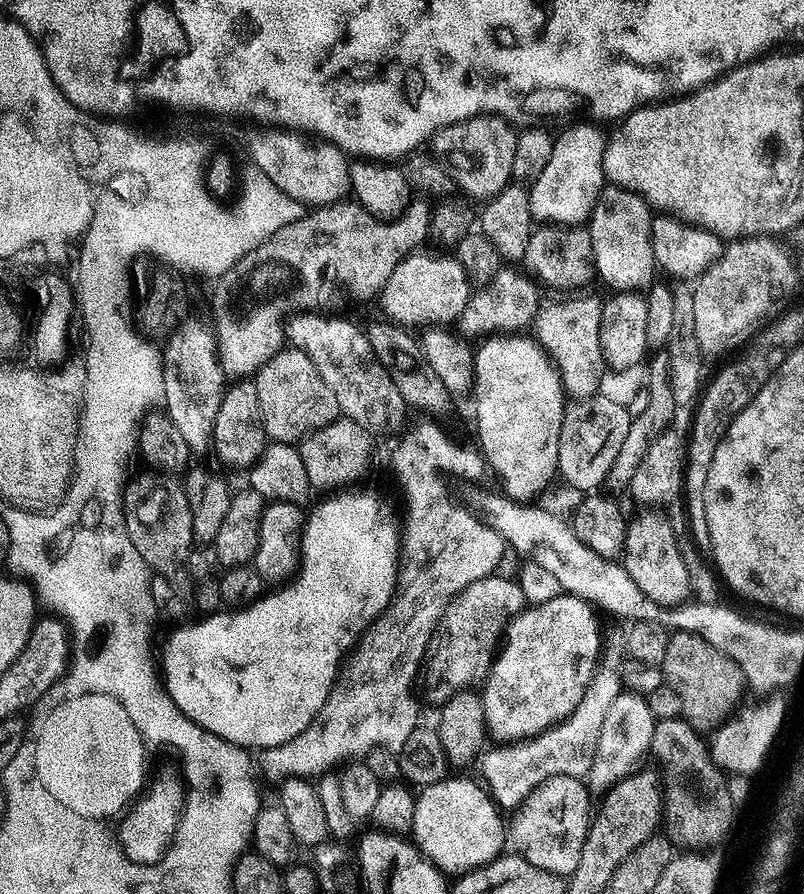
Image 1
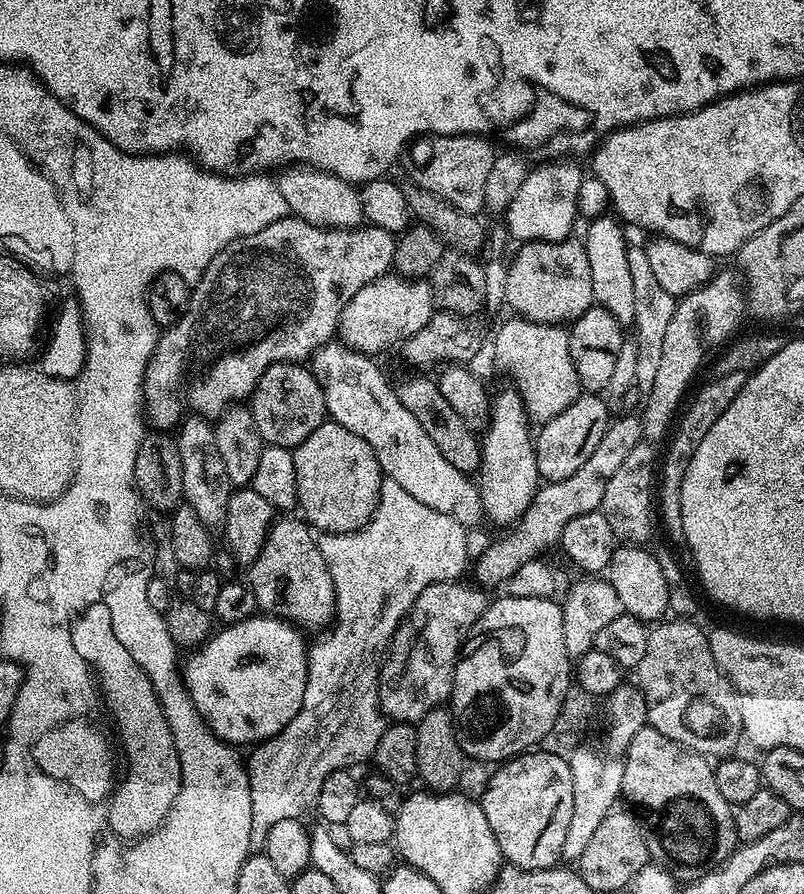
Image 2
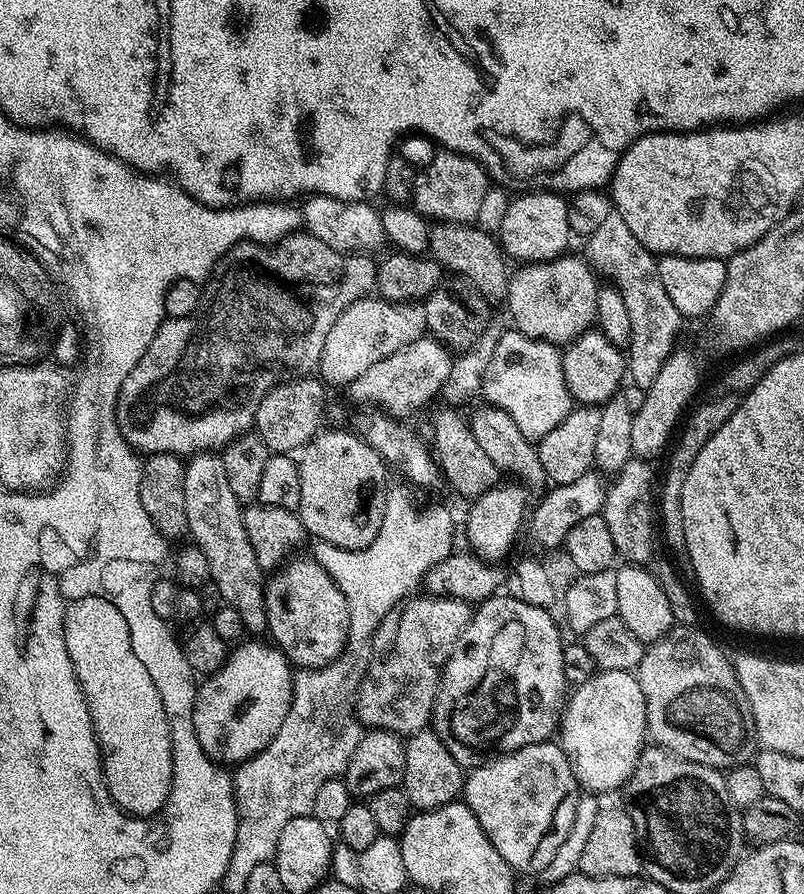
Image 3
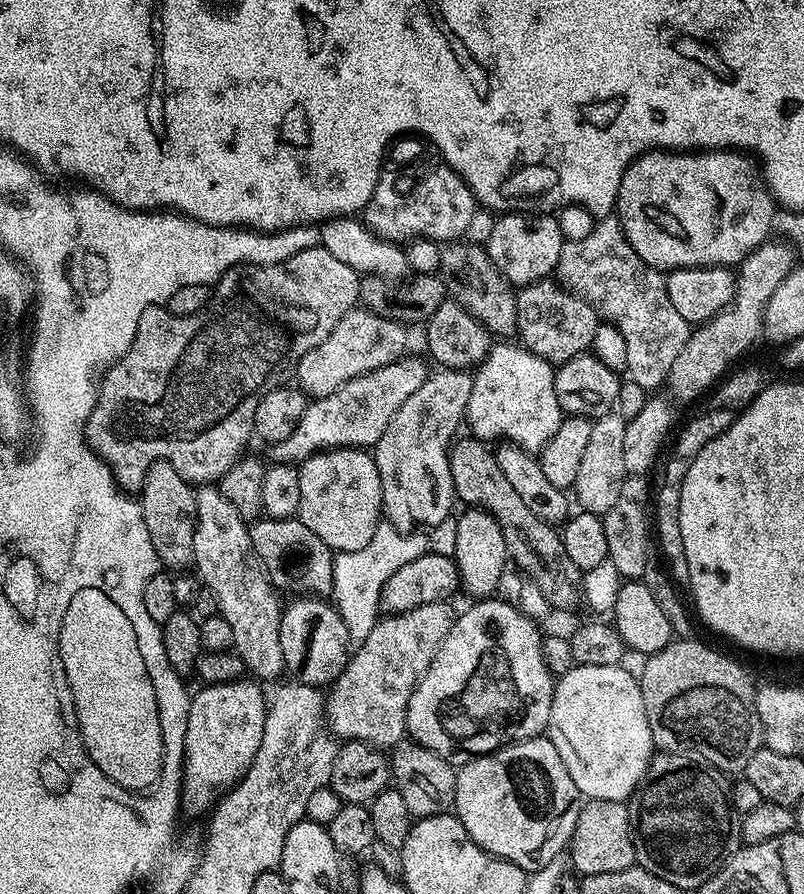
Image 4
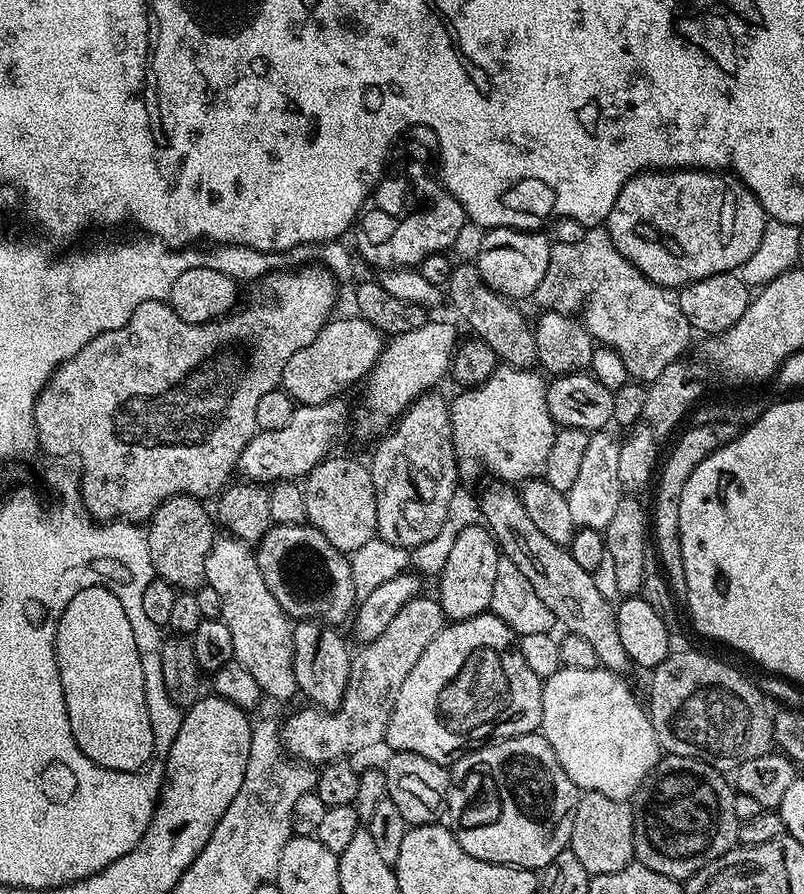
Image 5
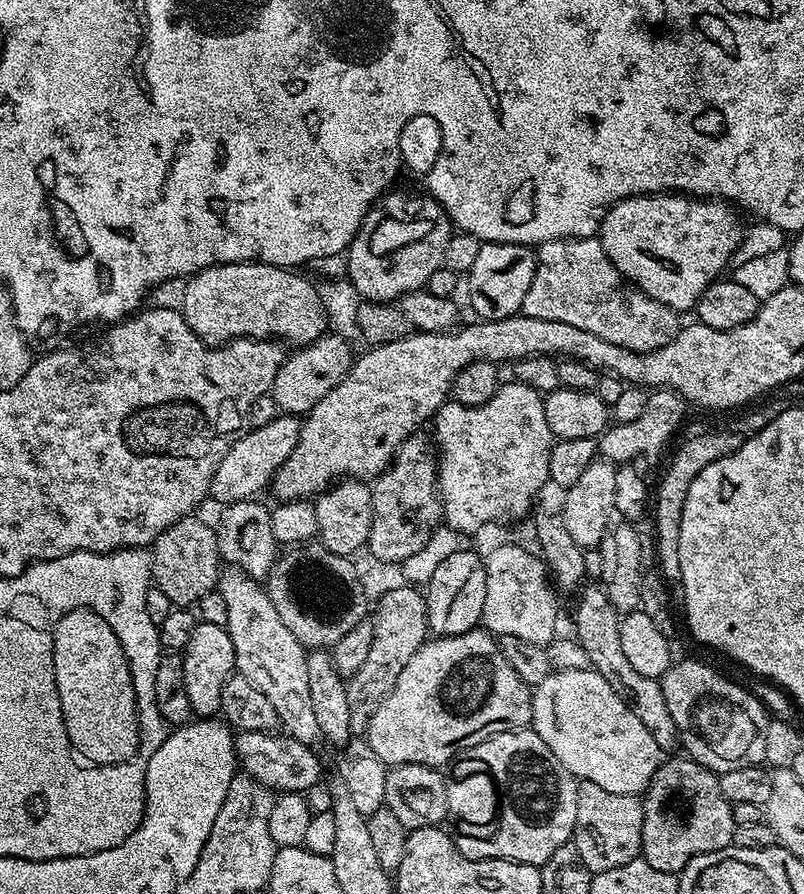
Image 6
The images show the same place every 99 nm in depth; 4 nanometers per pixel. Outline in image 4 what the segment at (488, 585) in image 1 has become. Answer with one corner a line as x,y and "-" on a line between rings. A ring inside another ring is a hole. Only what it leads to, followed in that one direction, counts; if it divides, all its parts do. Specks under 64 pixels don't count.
448,602
418,606
414,610
394,612
377,619
374,630
359,641
360,648
351,653
348,664
342,674
331,685
326,696
326,723
333,736
341,741
359,740
364,744
375,746
380,750
388,750
405,739
408,723
408,703
412,697
412,689
426,674
430,662
438,654
446,634
450,634
454,619
453,605

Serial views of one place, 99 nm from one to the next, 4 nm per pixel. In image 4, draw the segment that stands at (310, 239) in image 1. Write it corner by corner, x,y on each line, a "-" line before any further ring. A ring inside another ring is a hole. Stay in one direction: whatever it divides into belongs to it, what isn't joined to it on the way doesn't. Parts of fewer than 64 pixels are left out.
322,246
302,250
302,254
294,254
294,258
286,258
286,262
274,262
273,264
236,264
215,285
220,290
220,300
209,299
200,312
189,316
176,316
169,312
167,307
157,306
148,308
142,314
138,322
136,337
125,356
121,356
115,364
108,365
98,384
96,405
90,414
88,424
84,427
86,443
108,464
108,469
116,479
116,483
129,494
136,494
144,487
144,479
150,470
150,466
159,460
168,460
178,470
178,474
193,486
215,485
234,466
237,460
245,455
244,447
248,439
254,436
254,410
258,410
258,402
270,390
287,385
290,377
295,373
298,362
318,342
322,342
342,322
346,313
357,307
360,299
360,273
354,271
346,262
338,262
334,254
330,254

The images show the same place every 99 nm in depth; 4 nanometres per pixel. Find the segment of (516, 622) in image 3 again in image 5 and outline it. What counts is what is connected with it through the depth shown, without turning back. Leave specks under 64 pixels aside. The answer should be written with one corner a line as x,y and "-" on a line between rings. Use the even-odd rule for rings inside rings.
490,610
469,620
458,620
445,626
438,638
426,646
414,670
410,670
410,678
406,678
406,682
402,682
402,690
398,690
384,735
389,749
392,752
422,754
422,758
430,758
430,762
448,766
457,754
473,746
535,733
542,722
544,686
541,676
530,670
517,644
512,628

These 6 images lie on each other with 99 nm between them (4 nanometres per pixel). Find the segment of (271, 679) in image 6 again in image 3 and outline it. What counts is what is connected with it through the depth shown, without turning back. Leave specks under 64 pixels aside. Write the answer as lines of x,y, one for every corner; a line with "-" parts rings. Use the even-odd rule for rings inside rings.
213,452
189,457
184,467
183,493
186,494
188,536
191,543
206,554
211,583
218,586
221,601
242,614
242,622
249,633
263,633
268,626
264,609
266,572
258,566
258,558
254,558
253,547
246,538
242,502
230,489
223,459

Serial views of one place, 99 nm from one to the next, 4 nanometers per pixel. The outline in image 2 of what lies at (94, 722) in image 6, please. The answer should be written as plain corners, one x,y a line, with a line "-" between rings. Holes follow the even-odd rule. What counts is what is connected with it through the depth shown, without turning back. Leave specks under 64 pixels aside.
102,606
83,609
71,621
74,646
81,658
92,669
102,693
103,703
108,703
108,712
116,723
128,769
119,777
107,801
108,828
124,842
135,842
156,831
168,817
182,782
180,755
174,746
168,716
162,710
158,694
130,656
130,651
118,642
111,629
110,618

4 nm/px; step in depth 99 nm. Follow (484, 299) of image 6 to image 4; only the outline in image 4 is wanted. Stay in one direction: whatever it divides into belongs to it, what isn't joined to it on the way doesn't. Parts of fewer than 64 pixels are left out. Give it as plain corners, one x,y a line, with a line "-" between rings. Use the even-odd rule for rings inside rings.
509,212
497,215
494,230
486,245
490,262
513,286
532,284
535,280
551,277
558,266
558,258
566,243
557,217
552,214

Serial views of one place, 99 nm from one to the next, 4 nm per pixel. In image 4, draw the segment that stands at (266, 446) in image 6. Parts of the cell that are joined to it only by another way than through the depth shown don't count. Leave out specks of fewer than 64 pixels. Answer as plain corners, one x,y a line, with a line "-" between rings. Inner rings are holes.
408,354
378,370
370,370
358,378
350,378
350,382
338,386
338,390
334,390
334,394
315,397
302,414
298,426
294,426
294,434
290,434
290,438
271,445
267,449
269,456
267,459
274,464
299,466
310,459
315,452
323,452
325,448
371,449
378,442
378,438
382,438
386,426
390,426
390,418
394,418
394,414
398,414
398,406
402,406
402,402
406,402
406,398
410,398
410,394
414,394
414,390
418,390
418,386
422,386
422,382
426,382
429,374
430,368
427,368
418,357

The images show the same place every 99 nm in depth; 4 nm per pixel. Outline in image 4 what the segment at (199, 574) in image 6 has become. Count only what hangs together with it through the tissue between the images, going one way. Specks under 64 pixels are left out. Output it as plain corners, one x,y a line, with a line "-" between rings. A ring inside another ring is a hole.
159,460
158,462
154,462
150,466
150,470
146,474
146,478
144,479
144,487
138,496
140,502
140,509
144,512
144,517
146,518
146,530
150,530
150,542
154,542
154,550
158,554
158,558
160,559
161,565
165,569
168,568
180,568
176,570
184,570
184,568
193,563
192,555
194,554
194,530
196,529
196,488
193,485
189,484
188,481
184,480
179,474
178,470
174,470
174,466
168,460

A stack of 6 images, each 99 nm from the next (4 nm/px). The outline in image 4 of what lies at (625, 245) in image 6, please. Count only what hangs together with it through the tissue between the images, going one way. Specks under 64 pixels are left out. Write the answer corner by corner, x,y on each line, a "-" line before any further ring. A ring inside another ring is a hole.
649,150
629,164
616,195
614,215
620,221
620,225
630,242
630,246
634,246
634,254
638,254
638,258
642,258
642,262
646,262
651,268
671,270
673,268
739,266
755,248
760,247
761,244
769,239
772,232
772,219
777,211
778,205
772,199
772,193
769,192
767,184
764,183
764,177
758,167
757,161
751,155
739,150
685,150
683,152

